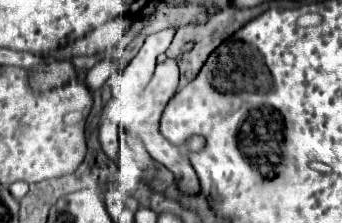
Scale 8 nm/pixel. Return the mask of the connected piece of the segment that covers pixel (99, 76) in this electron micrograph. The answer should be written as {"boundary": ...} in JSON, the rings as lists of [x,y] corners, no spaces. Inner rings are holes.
{"boundary":[[[108,58],[108,60],[102,60],[102,62],[98,62],[88,74],[86,74],[86,88],[90,90],[90,92],[96,92],[106,80],[108,80],[108,76],[110,76],[110,72],[112,72],[112,60]]]}

